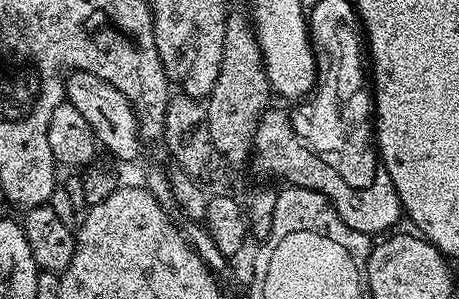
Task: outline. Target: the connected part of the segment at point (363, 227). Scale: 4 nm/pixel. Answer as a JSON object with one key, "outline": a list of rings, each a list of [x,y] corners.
{"outline":[[[269,110],[264,113],[263,118],[260,120],[260,125],[256,127],[256,143],[254,145],[254,164],[256,160],[256,168],[258,171],[261,172],[262,175],[266,176],[264,178],[271,178],[273,181],[279,182],[278,180],[284,180],[280,182],[287,182],[291,187],[293,188],[305,188],[306,190],[314,190],[315,192],[322,193],[323,196],[328,197],[328,201],[331,202],[333,206],[336,207],[337,214],[342,218],[342,222],[346,222],[346,226],[350,226],[354,230],[358,230],[359,232],[366,232],[369,234],[375,234],[375,232],[384,232],[387,233],[389,230],[387,228],[392,228],[395,226],[396,223],[399,222],[399,220],[402,220],[402,209],[400,207],[400,199],[398,198],[398,194],[394,190],[394,182],[390,182],[390,174],[388,172],[385,172],[383,170],[380,170],[377,174],[377,176],[374,178],[374,182],[371,182],[370,186],[367,186],[365,189],[355,189],[352,186],[348,186],[346,184],[345,179],[342,178],[342,176],[338,173],[337,170],[333,168],[333,166],[330,166],[329,163],[324,162],[322,158],[320,157],[319,153],[312,153],[311,150],[303,143],[303,141],[300,140],[298,134],[295,133],[295,128],[292,125],[292,117],[289,115],[287,111],[284,112],[275,112],[275,110]]]}

